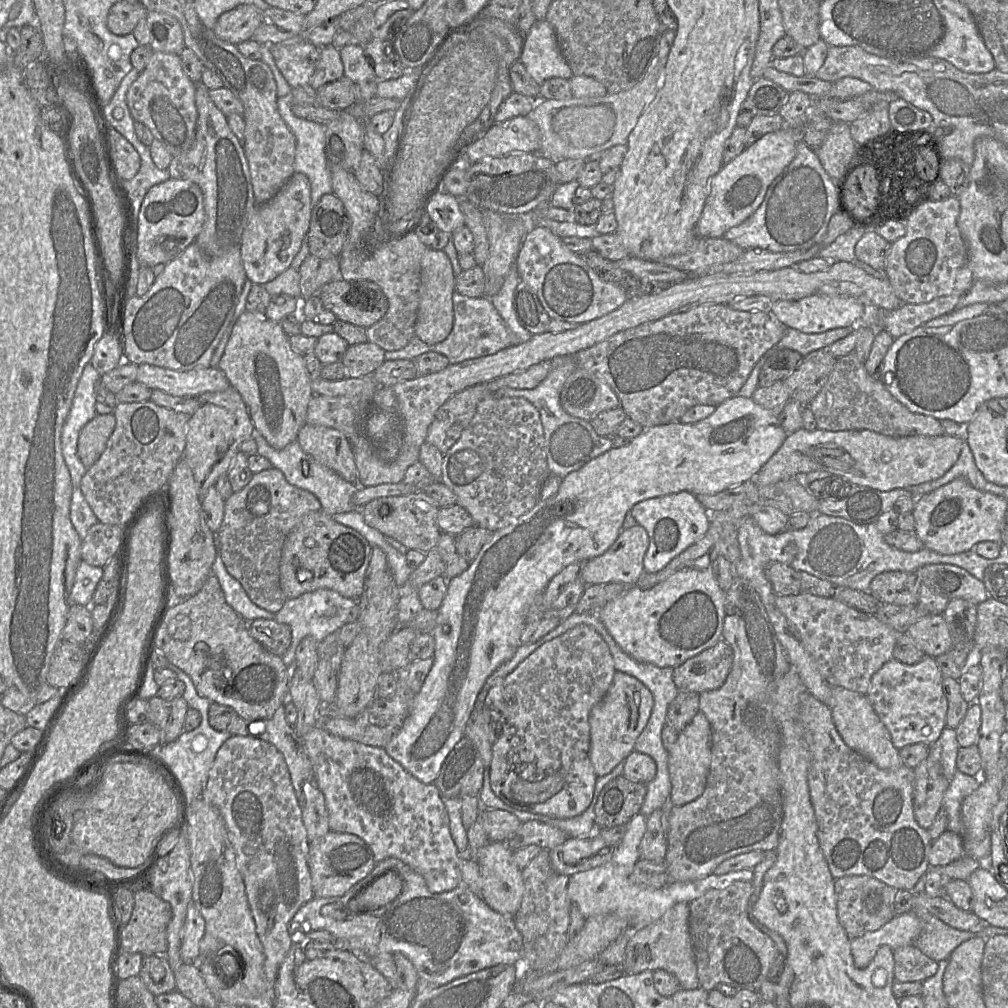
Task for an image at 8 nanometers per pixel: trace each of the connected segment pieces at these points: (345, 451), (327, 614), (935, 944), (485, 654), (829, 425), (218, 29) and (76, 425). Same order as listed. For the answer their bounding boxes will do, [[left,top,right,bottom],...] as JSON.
[[297,423,358,484],[275,589,358,668],[910,905,978,962],[384,396,788,784],[807,351,944,437],[212,4,262,45],[61,362,101,488]]

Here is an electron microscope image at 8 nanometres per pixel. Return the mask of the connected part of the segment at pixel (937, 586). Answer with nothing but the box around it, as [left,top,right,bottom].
[915,564,990,605]

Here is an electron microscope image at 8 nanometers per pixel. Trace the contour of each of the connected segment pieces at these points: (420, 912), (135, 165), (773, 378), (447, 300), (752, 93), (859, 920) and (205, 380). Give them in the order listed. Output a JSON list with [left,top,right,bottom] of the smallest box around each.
[[288,858,524,986],[109,127,141,180],[759,348,803,387],[415,248,455,346],[741,77,789,116],[835,875,895,939],[136,364,231,397]]

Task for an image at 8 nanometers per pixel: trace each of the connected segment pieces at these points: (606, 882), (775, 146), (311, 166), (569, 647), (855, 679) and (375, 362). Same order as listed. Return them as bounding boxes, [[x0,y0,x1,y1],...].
[[567,813,753,929],[695,126,802,238],[277,94,333,207],[483,624,616,818],[775,593,898,695],[341,341,385,378]]

